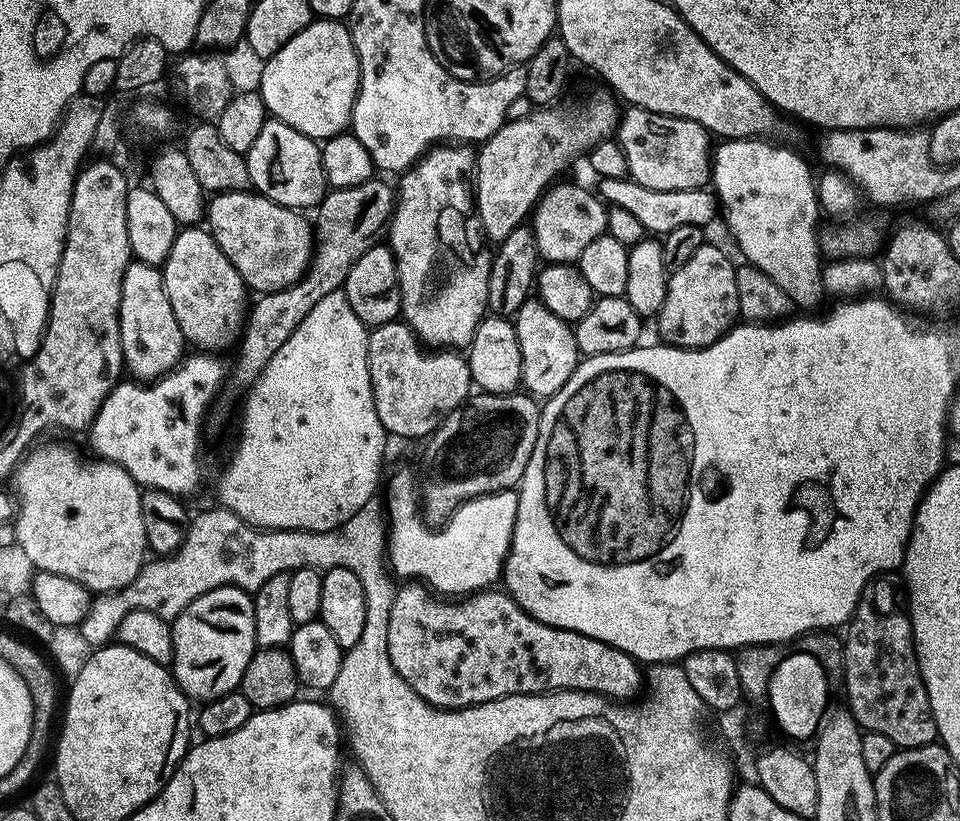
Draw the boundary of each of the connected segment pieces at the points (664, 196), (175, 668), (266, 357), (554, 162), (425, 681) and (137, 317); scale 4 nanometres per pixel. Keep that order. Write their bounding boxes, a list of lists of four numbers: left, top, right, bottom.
[[598,178,718,238],[170,586,258,702],[230,178,395,390],[474,92,622,241],[388,582,646,708],[118,259,186,382]]

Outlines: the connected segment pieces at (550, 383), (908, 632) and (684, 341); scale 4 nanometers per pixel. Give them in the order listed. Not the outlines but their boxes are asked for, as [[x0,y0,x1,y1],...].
[[514,298,582,398],[844,574,937,749],[658,242,740,348]]

